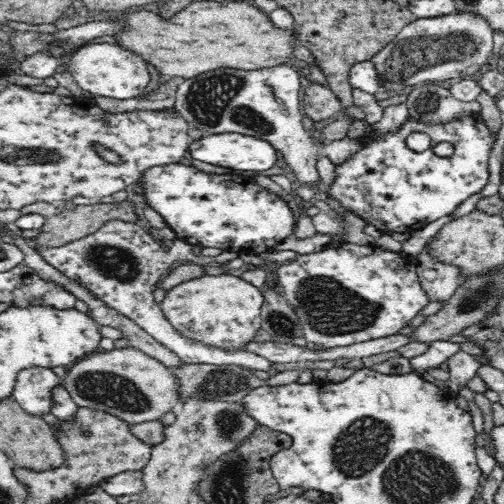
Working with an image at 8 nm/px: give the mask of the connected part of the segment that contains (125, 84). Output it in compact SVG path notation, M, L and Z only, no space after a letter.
M88 43L80 47L68 60L66 70L74 81L94 96L107 96L115 99L140 97L148 86L146 62L134 56L130 50L109 43Z

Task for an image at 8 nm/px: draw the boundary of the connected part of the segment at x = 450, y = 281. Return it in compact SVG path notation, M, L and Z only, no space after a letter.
M428 249L416 259L417 277L428 302L444 305L460 286L459 270L440 264L428 255Z

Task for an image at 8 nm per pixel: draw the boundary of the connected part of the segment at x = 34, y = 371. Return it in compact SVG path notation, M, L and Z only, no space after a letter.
M28 367L17 372L11 395L27 413L40 415L51 407L50 389L63 380L56 377L50 368Z

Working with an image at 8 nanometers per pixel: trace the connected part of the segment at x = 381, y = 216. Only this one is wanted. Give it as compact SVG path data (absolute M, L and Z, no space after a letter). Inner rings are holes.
M478 112L439 123L427 123L409 116L393 131L376 133L371 128L369 133L357 139L361 142L359 149L341 163L333 164L336 175L334 182L324 187L324 198L338 202L344 212L354 214L364 220L367 225L376 227L381 235L392 235L393 233L411 234L444 216L449 216L468 198L484 190L490 178L488 154L498 140L498 133L486 125L486 121L479 116ZM410 132L426 132L431 138L429 149L423 152L408 149L405 140ZM438 142L450 142L454 152L446 157L436 155L434 146Z

